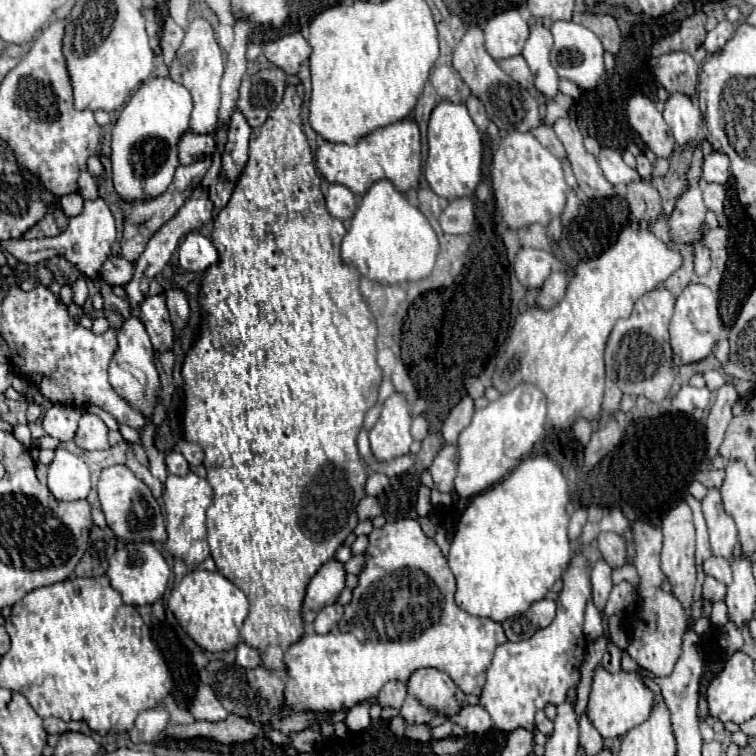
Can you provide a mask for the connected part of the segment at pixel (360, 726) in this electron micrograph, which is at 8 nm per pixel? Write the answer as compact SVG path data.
M355 704L345 718L345 726L351 732L363 732L371 726L371 718L369 718L369 706L367 704Z

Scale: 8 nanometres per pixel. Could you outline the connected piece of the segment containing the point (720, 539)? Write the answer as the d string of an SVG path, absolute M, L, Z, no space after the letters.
M719 486L709 488L707 496L703 498L703 514L707 520L713 554L731 558L737 544L737 530L735 530L735 520L727 514L727 510L723 510Z

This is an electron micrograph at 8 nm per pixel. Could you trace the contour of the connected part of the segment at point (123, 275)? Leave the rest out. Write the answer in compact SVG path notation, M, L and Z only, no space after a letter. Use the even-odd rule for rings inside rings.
M109 254L101 268L101 278L111 286L125 286L133 276L133 264L127 262L123 256Z

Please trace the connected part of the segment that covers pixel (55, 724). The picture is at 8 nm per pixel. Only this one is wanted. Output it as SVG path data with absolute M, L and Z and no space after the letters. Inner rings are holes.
M45 718L43 720L43 726L45 726L45 730L47 730L47 734L61 734L61 732L65 732L65 730L69 730L69 726L63 722L63 720L59 720L59 718Z

